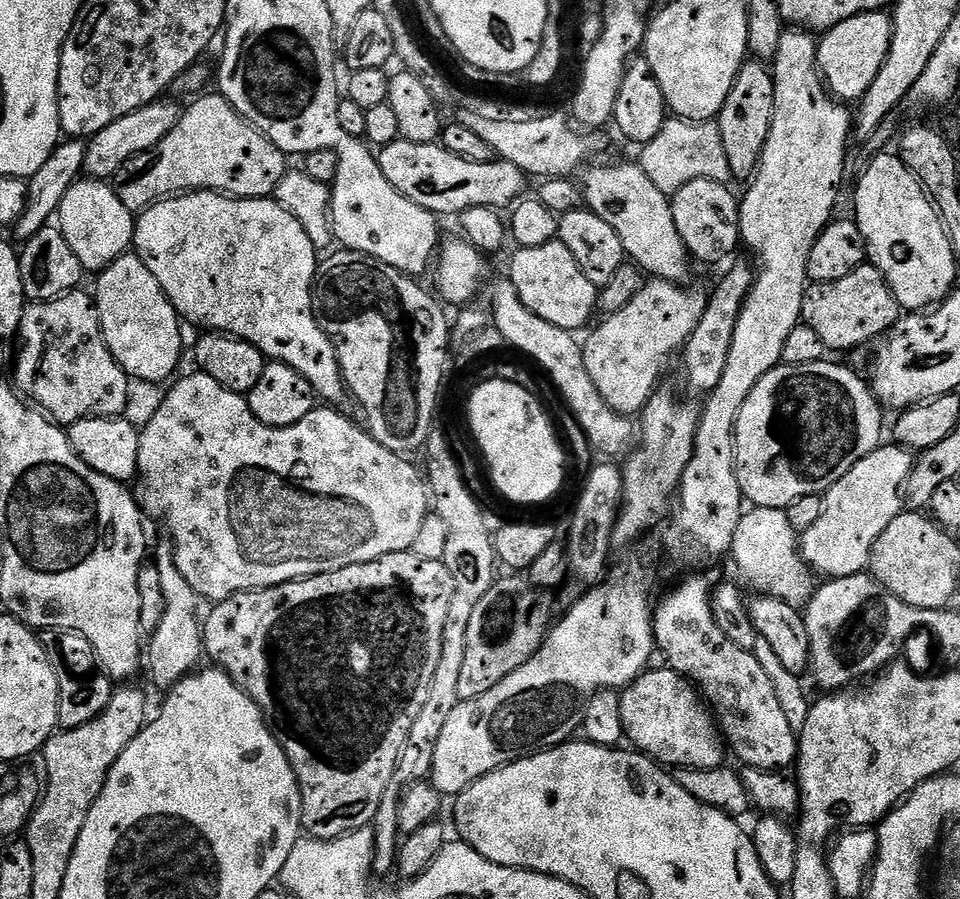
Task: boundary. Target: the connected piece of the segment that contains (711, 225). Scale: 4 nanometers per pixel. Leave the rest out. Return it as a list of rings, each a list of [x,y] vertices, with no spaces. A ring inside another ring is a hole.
[[[695,180],[686,182],[682,190],[671,193],[674,226],[678,226],[678,234],[682,234],[682,242],[693,261],[716,264],[726,259],[736,247],[741,247],[740,206],[737,193],[730,189],[728,184]]]

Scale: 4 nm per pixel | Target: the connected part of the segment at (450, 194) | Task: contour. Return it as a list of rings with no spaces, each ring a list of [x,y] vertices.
[[[401,139],[395,140],[379,149],[378,159],[382,174],[386,174],[386,182],[390,182],[390,186],[394,186],[394,190],[398,190],[398,194],[410,198],[410,202],[422,206],[428,212],[435,212],[440,218],[452,215],[455,217],[474,206],[504,210],[504,207],[507,209],[509,206],[515,205],[525,195],[526,177],[522,170],[518,170],[518,166],[514,166],[514,162],[506,162],[499,158],[490,162],[470,162],[466,158],[458,158],[458,154],[450,154],[450,150],[446,150],[444,145],[439,142],[415,144]]]

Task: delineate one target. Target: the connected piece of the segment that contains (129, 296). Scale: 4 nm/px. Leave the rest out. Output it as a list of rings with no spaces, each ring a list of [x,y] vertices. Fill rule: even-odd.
[[[125,254],[106,266],[95,280],[94,299],[100,329],[121,370],[133,381],[145,380],[148,384],[171,381],[177,375],[180,351],[184,348],[184,340],[180,337],[182,320],[166,298],[162,286],[158,286],[158,278],[142,266],[135,254]]]

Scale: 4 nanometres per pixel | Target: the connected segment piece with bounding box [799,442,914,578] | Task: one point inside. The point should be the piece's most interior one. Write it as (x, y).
(856, 510)

